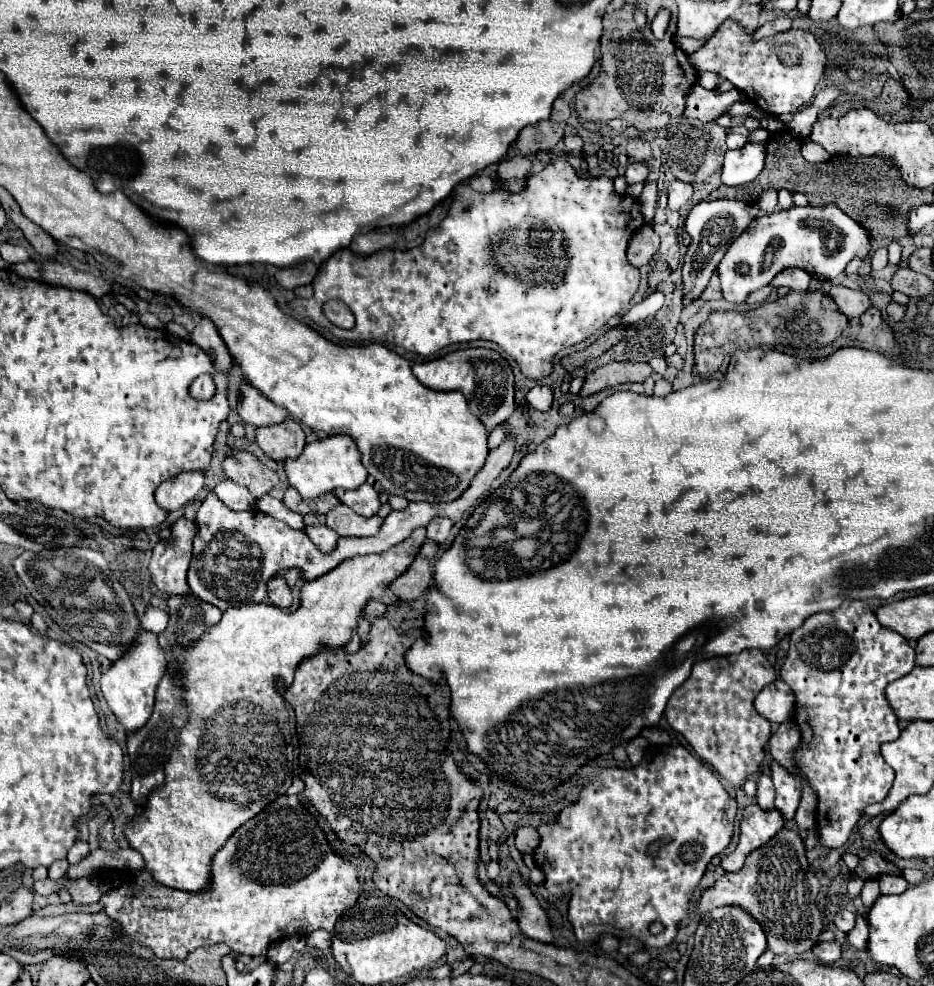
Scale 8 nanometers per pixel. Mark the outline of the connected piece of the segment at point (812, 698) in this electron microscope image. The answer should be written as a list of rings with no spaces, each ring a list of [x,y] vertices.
[[[843,605],[837,607],[835,611],[829,611],[829,613],[813,613],[809,617],[809,621],[805,621],[801,627],[797,627],[793,633],[791,633],[791,641],[789,641],[789,653],[787,653],[787,659],[781,667],[781,679],[793,689],[795,693],[795,721],[799,725],[799,731],[801,731],[801,743],[799,743],[799,749],[795,753],[795,759],[797,759],[797,767],[799,771],[809,779],[811,787],[815,789],[817,793],[817,799],[819,799],[819,805],[817,805],[817,831],[819,831],[819,839],[825,847],[833,849],[833,847],[843,847],[855,827],[855,823],[859,821],[859,817],[863,815],[863,809],[871,803],[881,803],[891,785],[893,785],[893,779],[895,779],[895,771],[885,763],[885,759],[881,757],[881,745],[883,743],[889,743],[889,741],[895,741],[899,737],[899,719],[893,715],[893,709],[889,707],[887,699],[885,699],[885,687],[907,675],[913,667],[915,667],[915,649],[907,643],[905,637],[901,637],[899,633],[895,633],[893,629],[889,627],[883,627],[877,617],[871,613],[871,611],[865,611],[865,613],[859,613],[859,615],[853,615],[851,619],[843,615]]]

